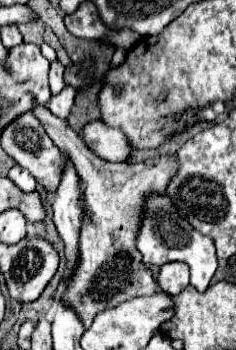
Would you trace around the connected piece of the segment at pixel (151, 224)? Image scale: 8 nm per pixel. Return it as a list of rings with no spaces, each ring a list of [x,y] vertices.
[[[166,193],[162,195],[150,195],[144,197],[144,215],[140,217],[140,231],[136,237],[136,249],[142,253],[144,265],[164,265],[170,261],[182,261],[190,267],[192,273],[192,285],[204,293],[210,285],[212,275],[218,269],[218,259],[214,251],[214,243],[208,235],[202,235],[196,231],[186,219],[182,219],[172,207],[172,201]]]

